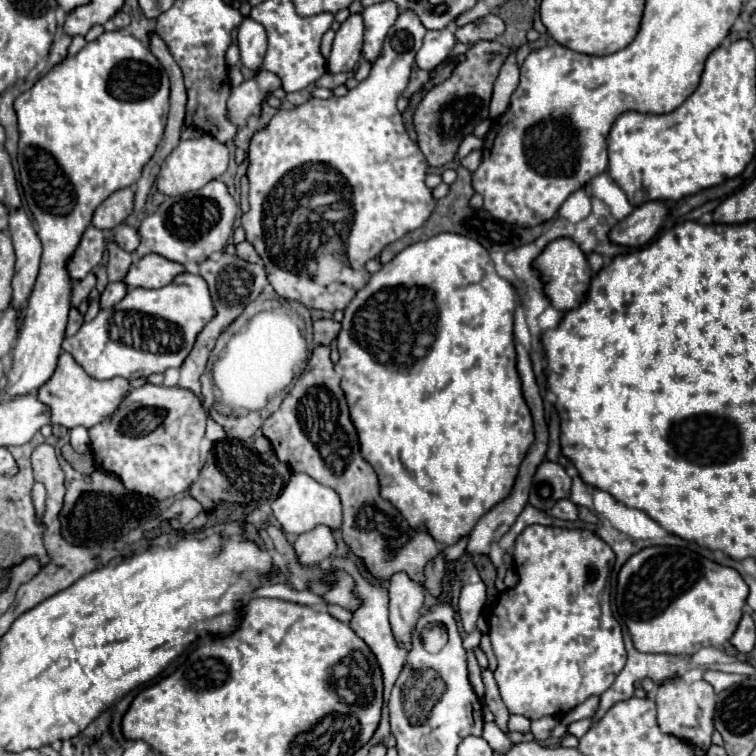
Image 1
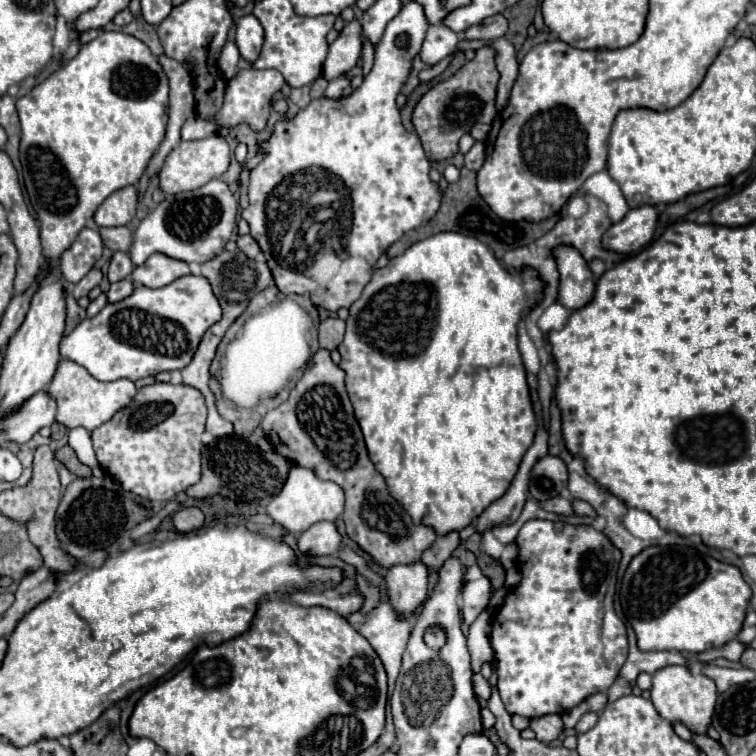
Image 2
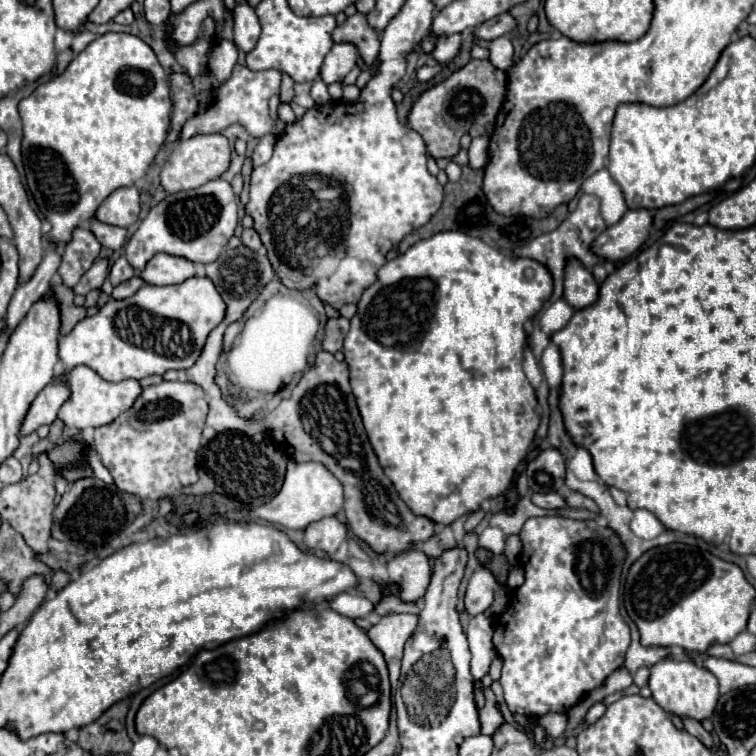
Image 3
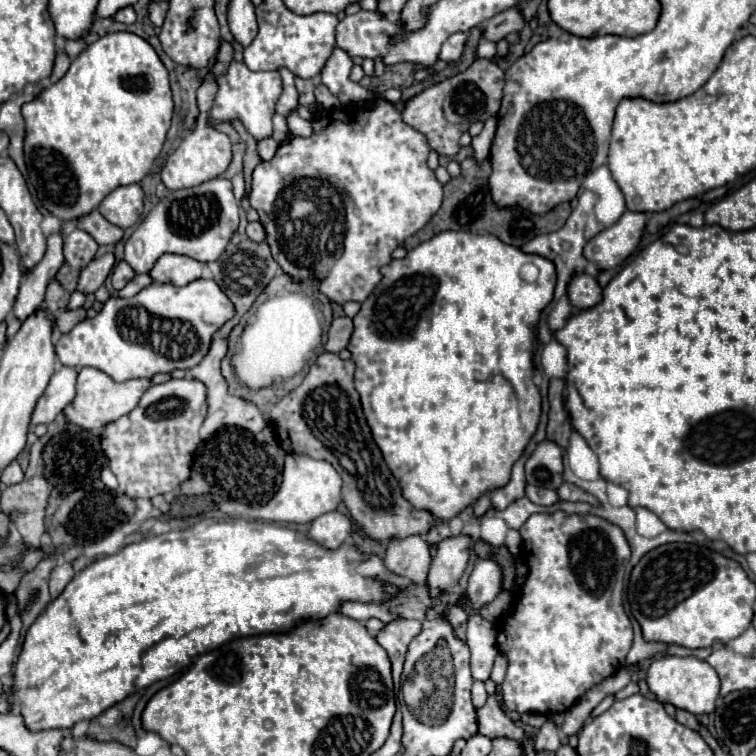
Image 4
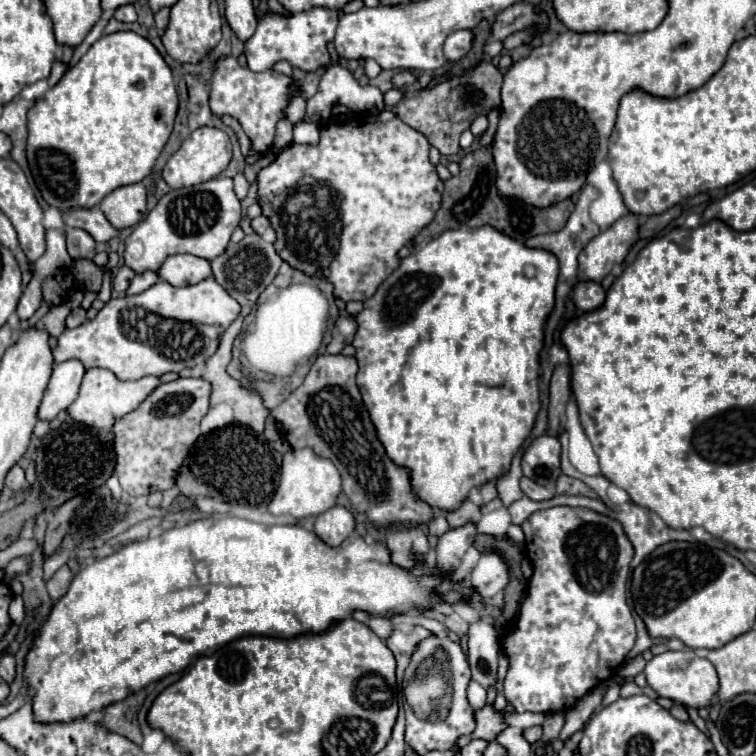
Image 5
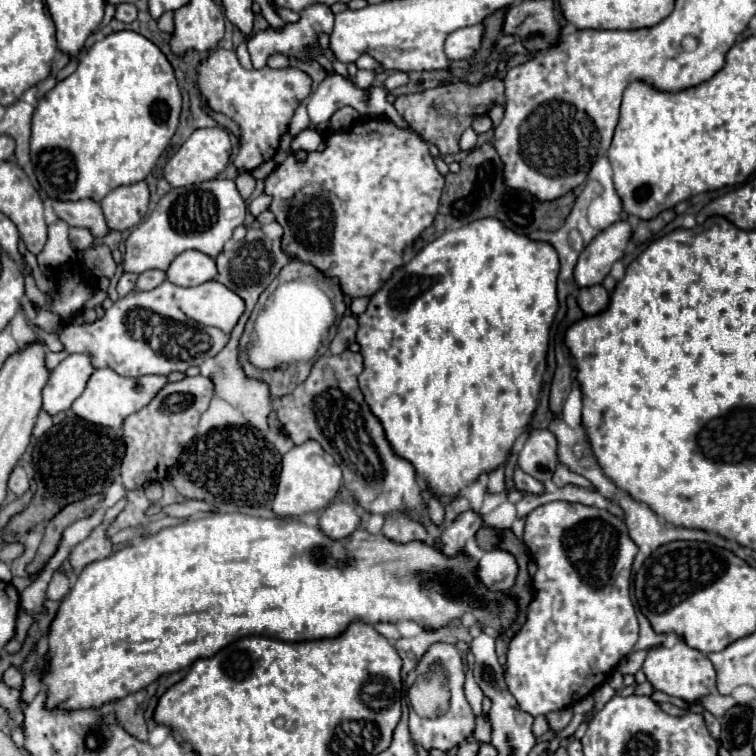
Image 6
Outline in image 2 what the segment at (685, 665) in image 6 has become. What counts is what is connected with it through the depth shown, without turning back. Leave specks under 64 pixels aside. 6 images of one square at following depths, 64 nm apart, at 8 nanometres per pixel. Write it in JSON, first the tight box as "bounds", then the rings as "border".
{"bounds":[652,666,716,734],"border":[[[668,666],[658,670],[652,676],[652,704],[658,710],[658,714],[668,720],[670,724],[684,724],[690,732],[696,734],[708,734],[708,726],[712,722],[712,712],[716,704],[716,686],[706,676],[690,676],[688,668],[684,666]]]}

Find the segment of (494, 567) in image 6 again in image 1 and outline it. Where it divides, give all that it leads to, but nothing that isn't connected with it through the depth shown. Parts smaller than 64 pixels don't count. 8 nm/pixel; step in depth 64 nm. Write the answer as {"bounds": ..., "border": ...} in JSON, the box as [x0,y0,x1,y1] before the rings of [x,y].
{"bounds":[458,582,486,632],"border":[[[484,582],[478,584],[466,584],[460,592],[460,600],[458,600],[458,614],[460,614],[460,622],[464,632],[472,632],[472,628],[476,628],[476,620],[484,608],[486,602],[486,586]]]}

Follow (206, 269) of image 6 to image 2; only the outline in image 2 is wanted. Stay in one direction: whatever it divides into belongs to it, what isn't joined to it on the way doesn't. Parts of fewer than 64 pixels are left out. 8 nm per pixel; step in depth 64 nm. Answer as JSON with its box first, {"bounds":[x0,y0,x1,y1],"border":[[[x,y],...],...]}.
{"bounds":[132,254,190,288],"border":[[[152,254],[142,266],[134,268],[132,280],[134,284],[142,284],[148,288],[162,288],[186,274],[190,274],[190,268],[186,262],[172,260],[164,254]]]}

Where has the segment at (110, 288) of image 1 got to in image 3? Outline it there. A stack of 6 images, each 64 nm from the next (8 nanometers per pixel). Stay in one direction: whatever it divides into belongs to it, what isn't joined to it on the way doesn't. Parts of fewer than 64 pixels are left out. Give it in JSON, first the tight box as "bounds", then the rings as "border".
{"bounds":[112,278,144,300],"border":[[[132,278],[132,280],[126,280],[124,284],[118,284],[118,286],[114,286],[114,290],[112,290],[112,298],[114,300],[122,300],[122,298],[128,298],[128,296],[132,296],[140,286],[142,286],[144,282],[140,280],[140,278]]]}

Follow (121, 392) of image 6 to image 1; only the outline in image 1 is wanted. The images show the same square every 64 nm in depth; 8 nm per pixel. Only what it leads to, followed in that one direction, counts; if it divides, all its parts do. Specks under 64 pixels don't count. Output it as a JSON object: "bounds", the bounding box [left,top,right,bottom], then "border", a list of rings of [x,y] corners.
{"bounds":[38,352,130,428],"border":[[[62,352],[52,378],[44,386],[38,388],[38,400],[42,404],[48,404],[52,424],[60,424],[66,428],[76,428],[76,426],[92,428],[94,424],[112,416],[112,412],[118,408],[118,404],[122,402],[122,398],[128,392],[130,392],[128,380],[110,378],[110,380],[98,382],[98,380],[90,378],[84,372],[84,368],[68,352]]]}

